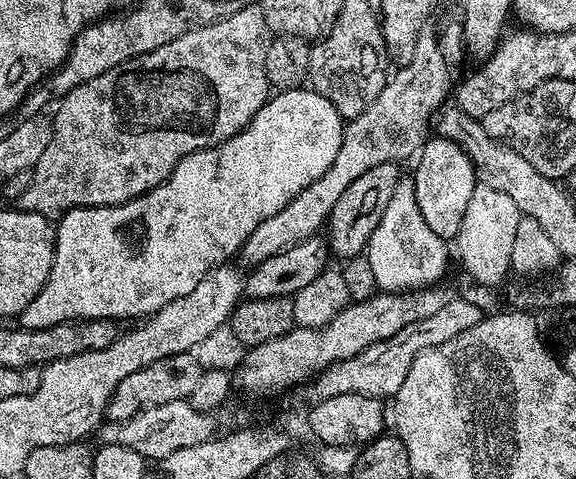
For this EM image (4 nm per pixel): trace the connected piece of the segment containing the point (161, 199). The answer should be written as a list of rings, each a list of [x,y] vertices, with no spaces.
[[[312,89],[278,91],[273,97],[266,100],[265,105],[258,110],[256,117],[252,117],[252,121],[244,130],[236,133],[231,139],[218,143],[215,147],[200,149],[188,157],[184,157],[176,165],[176,169],[172,169],[170,176],[159,187],[152,188],[148,194],[115,207],[73,207],[71,211],[65,211],[56,223],[54,260],[52,269],[48,273],[48,281],[44,281],[44,289],[40,289],[40,293],[36,293],[32,305],[28,305],[22,310],[21,326],[35,331],[79,319],[142,321],[156,314],[164,305],[168,305],[168,301],[176,301],[176,297],[184,297],[184,293],[192,293],[192,289],[196,289],[196,285],[200,285],[200,281],[204,281],[204,277],[209,271],[223,266],[227,261],[233,260],[230,259],[233,255],[235,258],[241,252],[244,241],[248,241],[252,229],[256,229],[256,225],[260,225],[260,221],[272,217],[272,213],[280,213],[280,209],[284,209],[284,205],[288,205],[288,201],[292,201],[292,197],[296,197],[304,189],[308,189],[308,185],[312,185],[312,181],[316,181],[320,177],[324,177],[324,173],[328,173],[336,153],[340,153],[343,126],[344,120],[332,105],[332,101],[320,97]]]

